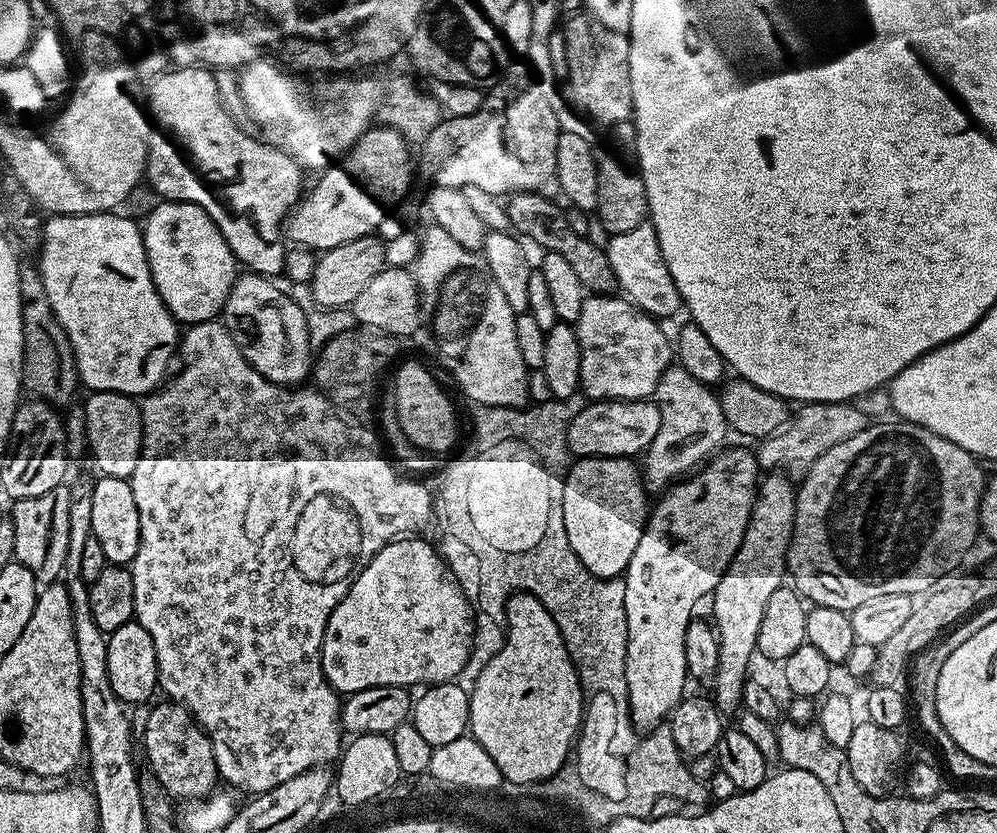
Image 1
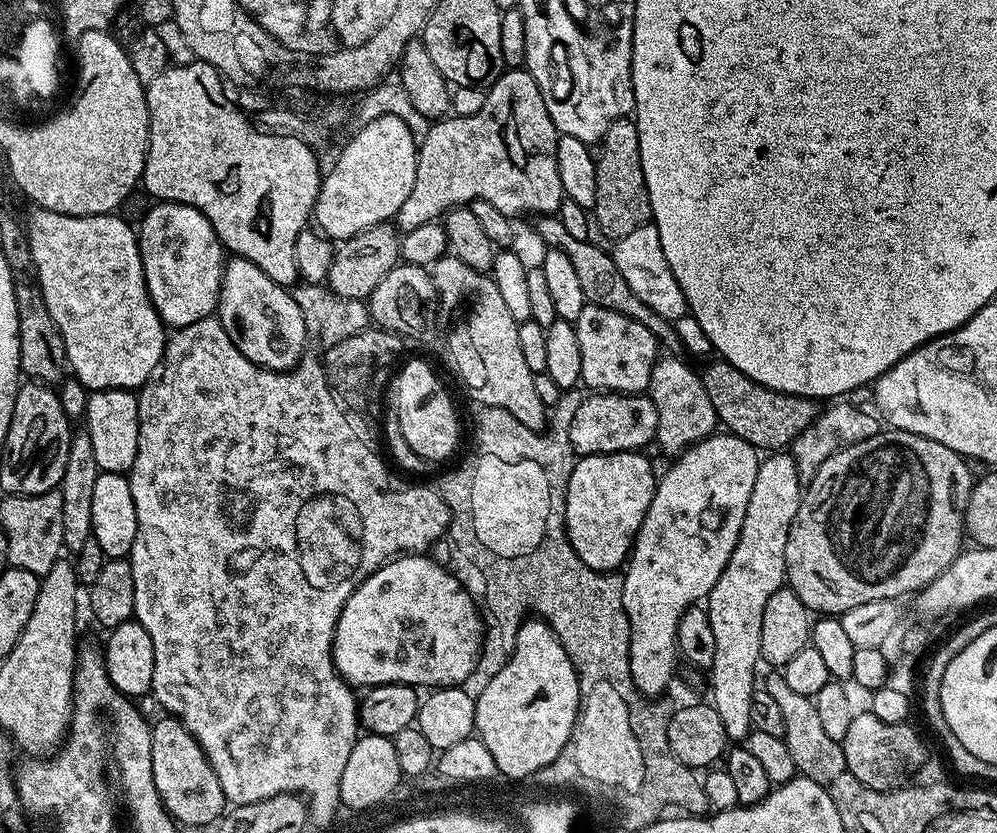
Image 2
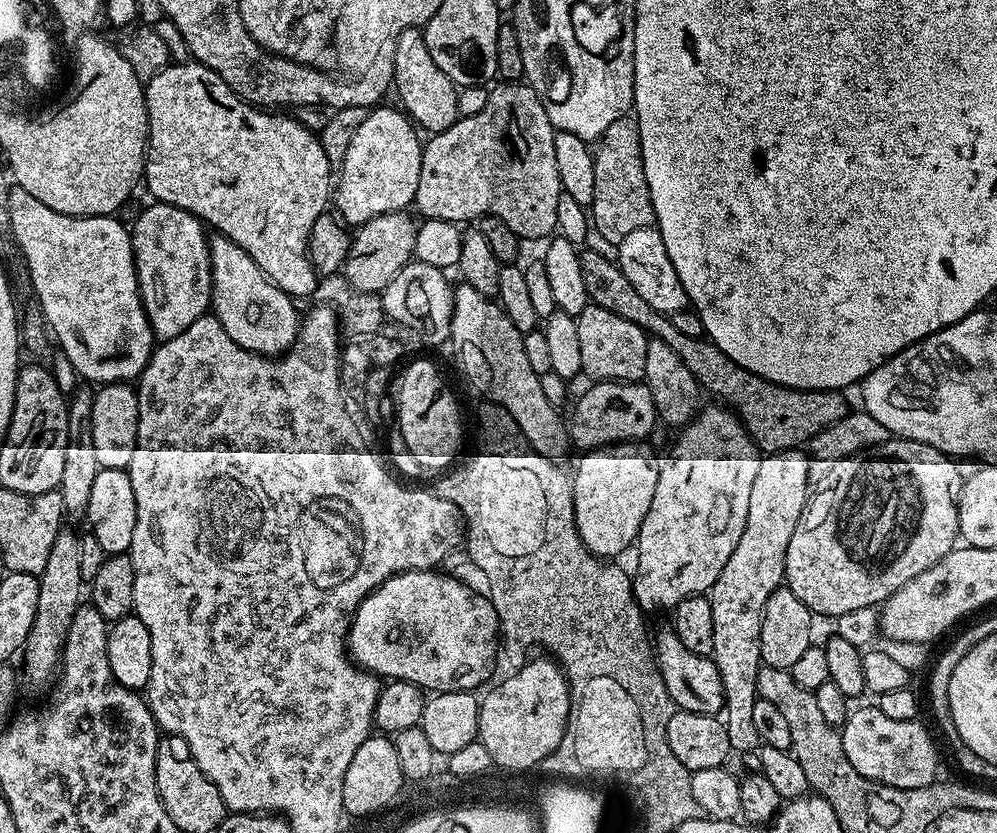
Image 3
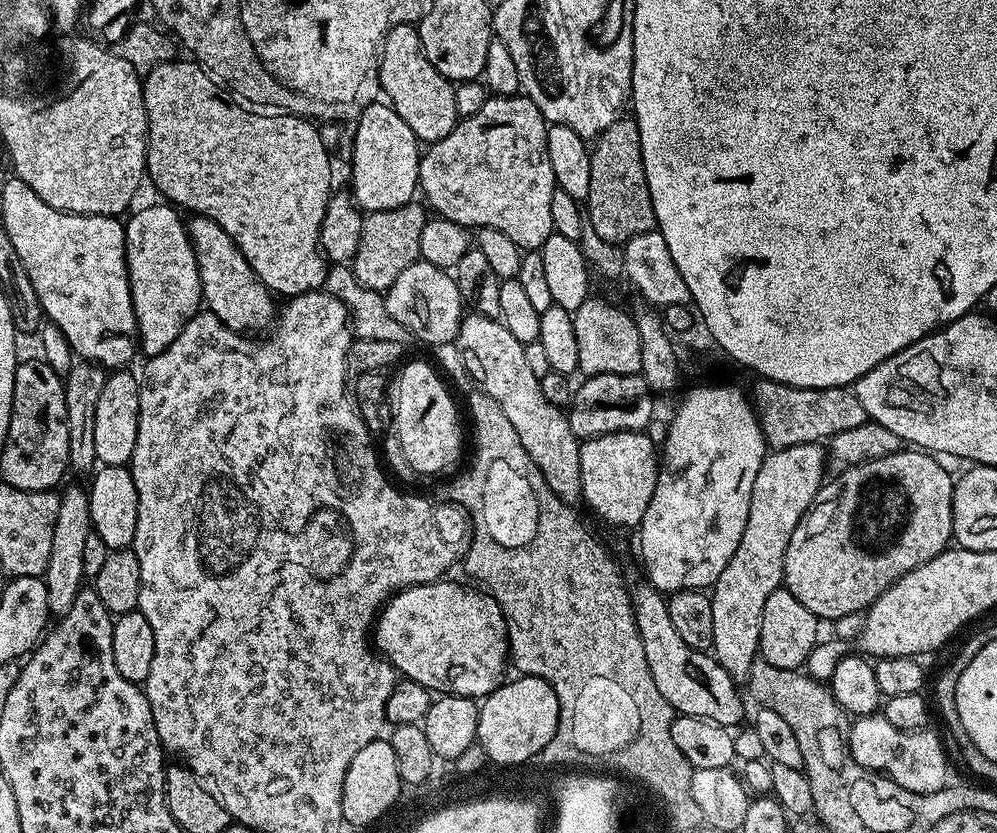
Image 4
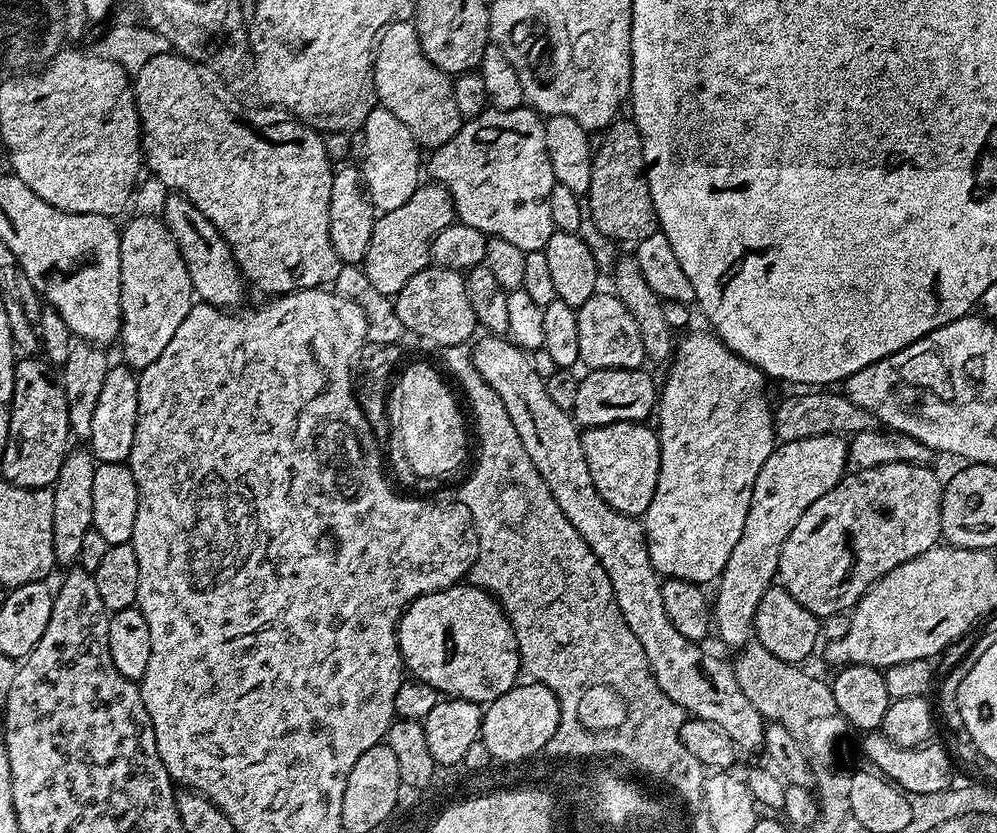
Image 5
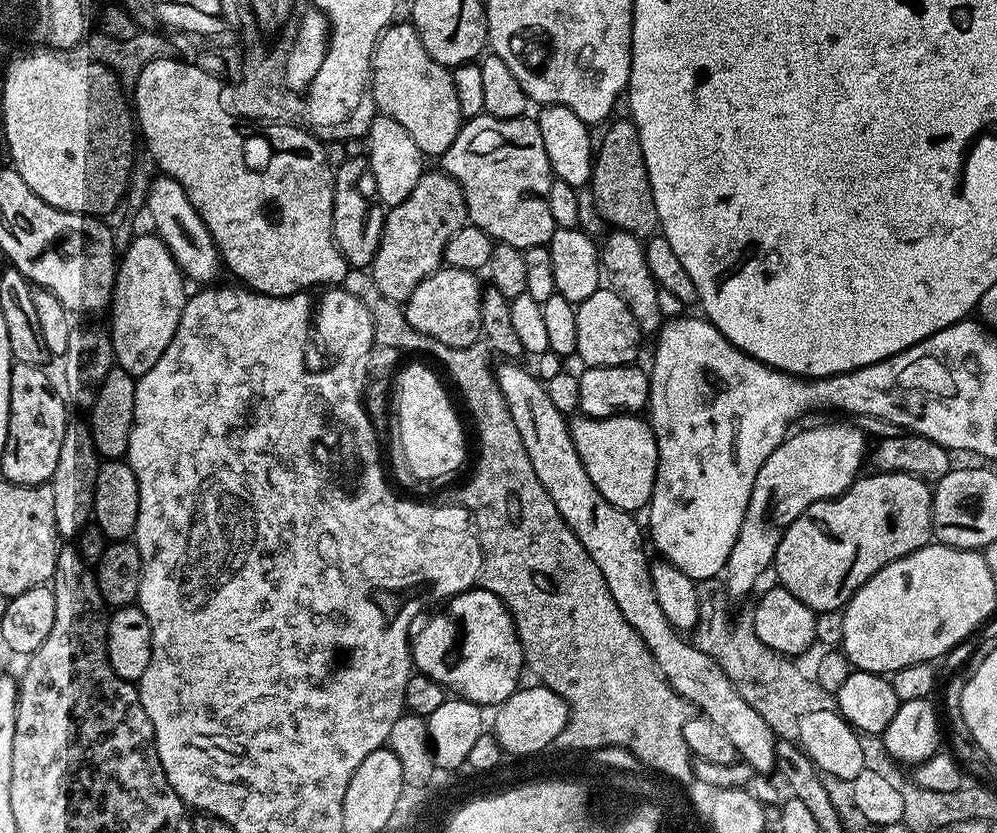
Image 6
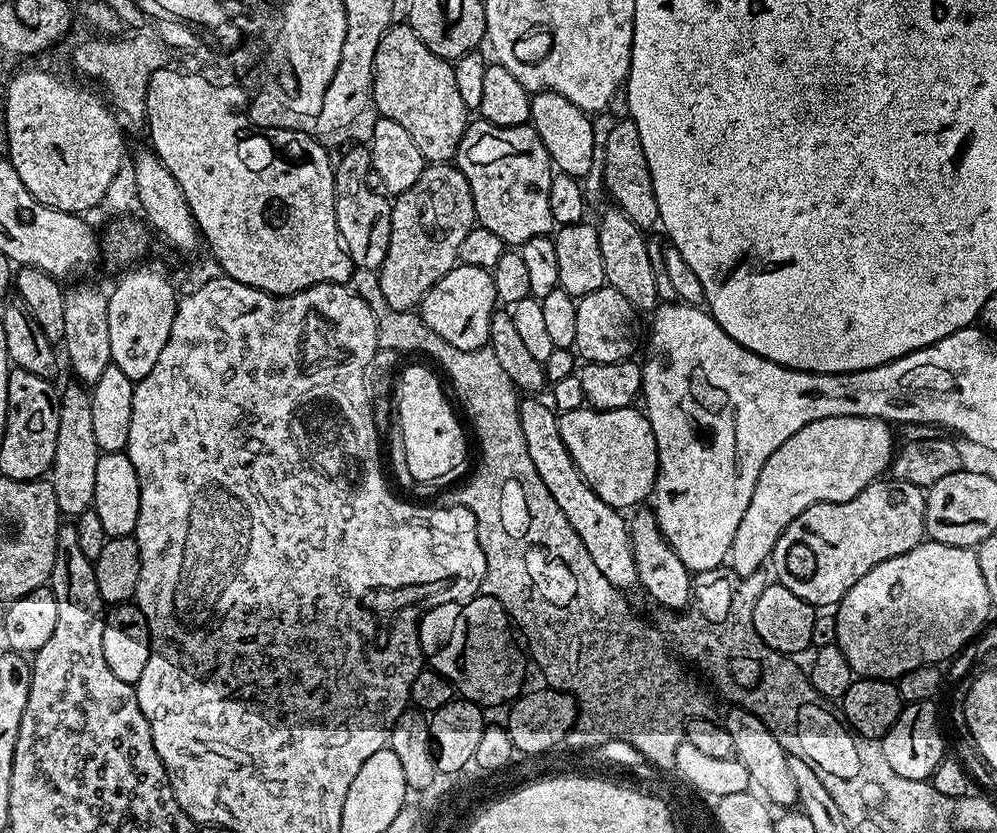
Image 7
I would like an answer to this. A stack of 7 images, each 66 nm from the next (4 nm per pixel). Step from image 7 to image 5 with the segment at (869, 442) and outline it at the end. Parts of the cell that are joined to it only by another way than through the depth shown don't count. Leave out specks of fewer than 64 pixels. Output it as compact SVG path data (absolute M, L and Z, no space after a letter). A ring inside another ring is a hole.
M842 436L802 438L798 442L780 442L773 448L770 458L762 462L758 478L752 487L750 510L746 514L746 526L742 526L742 538L730 553L730 562L720 571L714 596L714 632L731 650L739 650L754 636L758 602L762 594L773 587L778 576L778 558L782 554L782 542L790 538L790 530L798 518L822 494L834 490L834 486L846 474L846 440Z

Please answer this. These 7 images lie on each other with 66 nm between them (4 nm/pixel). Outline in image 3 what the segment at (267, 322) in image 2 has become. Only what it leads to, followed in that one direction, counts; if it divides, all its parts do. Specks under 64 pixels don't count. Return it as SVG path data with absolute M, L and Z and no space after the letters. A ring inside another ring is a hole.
M216 234L209 239L208 253L210 254L210 266L212 267L212 306L211 311L214 313L216 320L222 322L222 330L226 330L226 334L230 334L230 338L234 338L234 342L238 342L238 346L242 346L242 350L253 352L259 356L277 357L288 351L288 348L296 341L300 334L301 313L296 313L293 297L287 296L281 288L276 288L274 282L270 282L266 278L266 274L262 274L262 270L258 270L258 266L254 262L254 258L250 258L250 254L246 254L246 250L239 248L230 238Z

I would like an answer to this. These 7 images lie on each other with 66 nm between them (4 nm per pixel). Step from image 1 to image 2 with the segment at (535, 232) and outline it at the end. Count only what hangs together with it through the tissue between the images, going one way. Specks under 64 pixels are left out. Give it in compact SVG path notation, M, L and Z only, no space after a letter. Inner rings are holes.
M559 215L536 216L534 222L536 222L536 232L545 240L545 245L548 248L562 250L562 254L566 254L566 258L570 258L587 303L602 306L606 310L614 310L618 314L626 314L626 318L634 318L634 322L642 322L642 326L646 326L646 330L650 330L650 334L654 334L657 342L663 347L664 344L668 347L665 349L669 353L676 354L681 351L682 345L676 333L675 323L654 314L654 310L650 310L650 306L646 306L646 302L642 302L642 298L638 298L638 294L634 294L634 290L630 290L630 285L626 283L626 278L622 278L611 251L607 247L599 248L598 245L592 244L591 239L570 238L570 233L566 231L566 226L562 226Z

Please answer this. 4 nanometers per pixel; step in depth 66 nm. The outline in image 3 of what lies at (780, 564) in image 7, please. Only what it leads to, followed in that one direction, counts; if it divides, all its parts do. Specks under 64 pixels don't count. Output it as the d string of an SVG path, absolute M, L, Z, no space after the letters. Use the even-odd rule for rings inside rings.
M890 438L884 444L880 444L858 456L848 456L844 460L837 460L831 465L832 468L824 476L824 481L820 484L820 489L813 491L808 497L808 505L802 510L802 518L798 518L798 526L794 526L794 534L790 534L790 546L786 546L786 562L784 563L783 583L817 617L829 616L835 618L850 610L862 610L862 606L876 608L883 605L910 578L918 578L930 566L934 566L946 554L950 554L953 548L957 547L960 536L960 489L962 487L962 475L960 468L953 457L947 456L944 452L939 452L934 446L914 442L913 440L902 440Z

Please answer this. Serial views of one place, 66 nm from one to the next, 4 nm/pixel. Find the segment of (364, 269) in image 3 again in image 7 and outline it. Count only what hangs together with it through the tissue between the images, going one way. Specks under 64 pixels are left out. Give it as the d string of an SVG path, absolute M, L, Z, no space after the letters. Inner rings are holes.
M448 162L429 163L418 182L392 200L390 246L378 269L382 298L394 310L413 311L434 282L456 267L462 242L477 224L470 182L466 182L459 168Z

